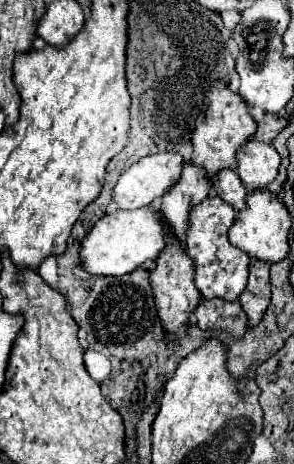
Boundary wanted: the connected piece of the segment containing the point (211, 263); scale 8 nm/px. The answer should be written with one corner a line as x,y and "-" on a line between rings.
206,198
202,204
190,210
190,228
186,238
186,254
194,260
196,270
196,288
202,292
206,300
222,298
222,300
238,300
248,282
248,266
250,258
242,250
234,248
228,242
228,230
234,224
236,212
226,202
216,198

